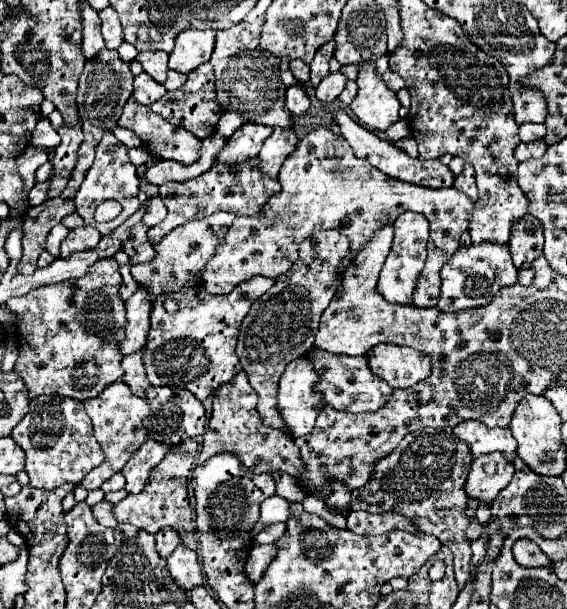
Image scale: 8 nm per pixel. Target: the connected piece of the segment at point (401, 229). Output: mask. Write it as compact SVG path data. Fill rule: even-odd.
M403 213L399 215L399 219L395 219L393 227L395 227L395 239L379 273L377 293L381 293L389 303L413 305L413 291L427 259L427 239L429 239L427 219L423 219L423 215L419 213Z

